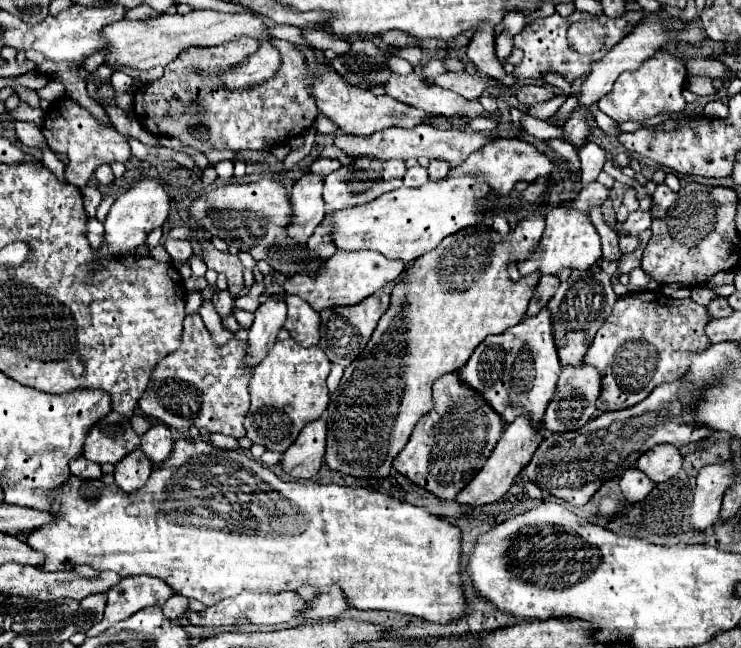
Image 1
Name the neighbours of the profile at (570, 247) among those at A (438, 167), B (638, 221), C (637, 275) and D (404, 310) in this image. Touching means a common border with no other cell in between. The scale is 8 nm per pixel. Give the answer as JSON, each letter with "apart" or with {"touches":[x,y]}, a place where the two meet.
{"A":"apart","B":"apart","C":"apart","D":{"touches":[526,256]}}

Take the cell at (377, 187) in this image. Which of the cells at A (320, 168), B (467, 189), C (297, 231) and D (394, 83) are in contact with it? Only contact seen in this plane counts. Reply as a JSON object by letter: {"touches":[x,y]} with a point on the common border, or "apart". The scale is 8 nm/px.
{"A":{"touches":[333,171]},"B":{"touches":[367,202]},"C":{"touches":[322,196]},"D":"apart"}

